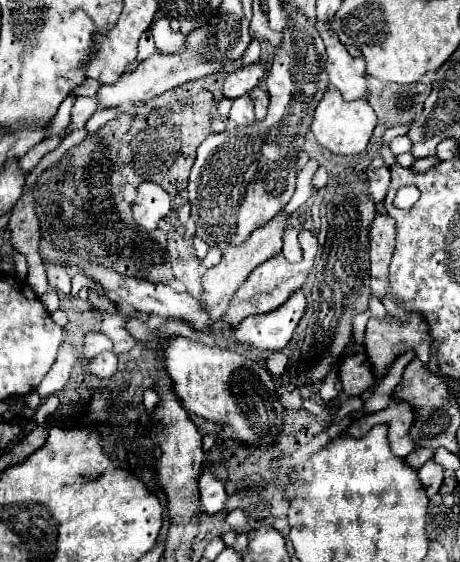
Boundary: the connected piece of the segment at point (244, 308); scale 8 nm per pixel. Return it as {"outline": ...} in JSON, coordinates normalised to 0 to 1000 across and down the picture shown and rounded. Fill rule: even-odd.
{"outline":[[[659,406],[650,413],[650,434],[659,445],[659,463],[650,470],[633,470],[620,463],[615,452],[598,452],[593,459],[585,459],[580,466],[563,470],[541,491],[537,498],[520,509],[520,516],[507,523],[493,552],[485,555],[485,573],[498,577],[498,584],[511,584],[524,569],[533,569],[546,559],[572,559],[572,555],[593,555],[602,552],[611,541],[620,541],[620,534],[646,520],[663,498],[672,480],[680,477],[685,466],[685,452],[689,452],[689,423],[680,420],[680,413],[672,413],[667,406]]]}

